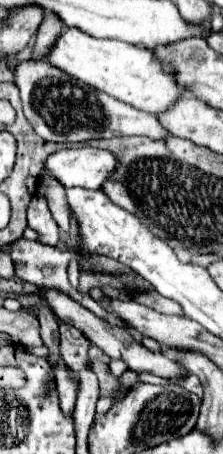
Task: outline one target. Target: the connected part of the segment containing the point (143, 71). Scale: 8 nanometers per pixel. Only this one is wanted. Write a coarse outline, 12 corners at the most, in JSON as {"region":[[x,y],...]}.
{"region":[[60,33],[46,61],[148,113],[184,93],[150,51]]}

